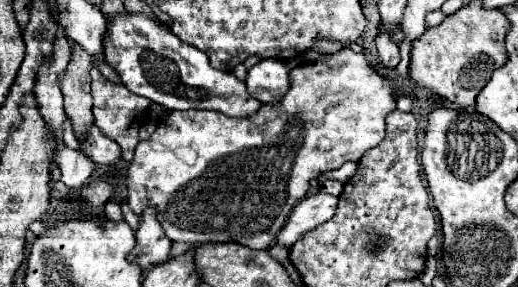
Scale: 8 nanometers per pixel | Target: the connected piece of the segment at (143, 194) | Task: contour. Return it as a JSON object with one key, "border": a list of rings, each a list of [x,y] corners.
{"border":[[[342,48],[340,52],[326,56],[318,62],[310,62],[304,68],[294,68],[290,72],[292,86],[282,98],[280,104],[264,104],[256,116],[250,118],[228,118],[222,112],[210,112],[210,110],[186,110],[186,112],[170,112],[164,122],[158,124],[156,132],[150,136],[150,140],[140,140],[134,152],[134,162],[126,170],[126,188],[128,188],[128,204],[136,216],[140,216],[146,208],[156,208],[158,222],[162,224],[166,236],[172,242],[188,242],[188,244],[206,244],[206,242],[238,242],[242,246],[254,248],[254,250],[270,250],[276,234],[286,224],[292,208],[298,200],[302,200],[310,188],[310,180],[318,180],[324,172],[340,168],[344,162],[358,162],[360,156],[370,150],[372,146],[378,146],[384,138],[384,118],[388,112],[396,108],[394,98],[394,84],[388,78],[382,78],[370,64],[366,62],[364,54],[354,54],[350,48]]]}

